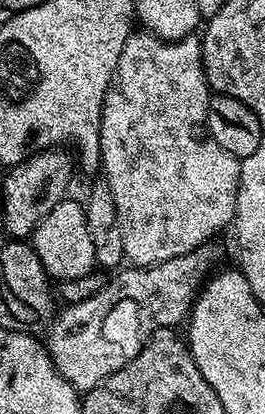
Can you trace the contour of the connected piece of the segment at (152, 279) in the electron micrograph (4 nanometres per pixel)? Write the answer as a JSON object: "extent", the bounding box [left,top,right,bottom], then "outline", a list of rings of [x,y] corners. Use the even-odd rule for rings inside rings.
{"extent":[46,242,224,394],"outline":[[[209,242],[198,245],[192,252],[182,254],[178,258],[170,258],[161,264],[151,264],[148,268],[124,266],[113,275],[117,275],[113,280],[111,277],[104,288],[98,290],[98,294],[77,304],[61,307],[46,328],[48,356],[60,371],[60,376],[66,378],[66,382],[73,384],[76,391],[83,394],[110,378],[110,374],[122,370],[122,366],[130,363],[142,351],[145,342],[158,330],[175,329],[176,324],[183,325],[187,321],[198,289],[205,283],[209,273],[221,267],[220,259],[223,256],[224,252],[216,242]]]}

